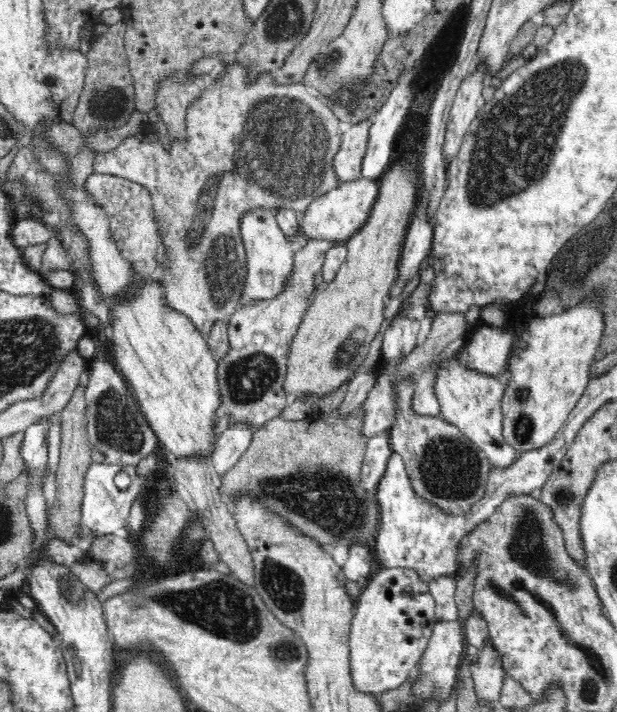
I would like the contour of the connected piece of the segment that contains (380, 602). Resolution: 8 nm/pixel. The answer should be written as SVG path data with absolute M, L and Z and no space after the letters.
M378 567L373 575L364 585L362 592L359 594L359 601L355 601L355 607L353 610L352 622L350 622L349 632L349 667L350 667L350 680L353 682L352 687L356 687L356 690L362 691L368 695L380 695L386 691L400 687L410 676L412 676L413 670L417 664L421 662L421 657L428 649L430 640L432 639L432 630L434 630L434 624L436 624L436 603L434 603L434 597L430 593L429 582L420 579L420 575L416 574L416 571L410 568L381 568Z

